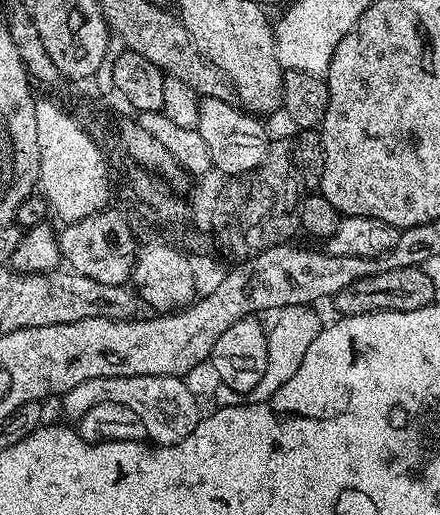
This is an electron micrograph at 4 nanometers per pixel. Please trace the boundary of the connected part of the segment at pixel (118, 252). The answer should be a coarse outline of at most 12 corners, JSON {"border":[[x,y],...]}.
{"border":[[103,209],[57,232],[65,266],[104,285],[131,278],[136,239]]}

